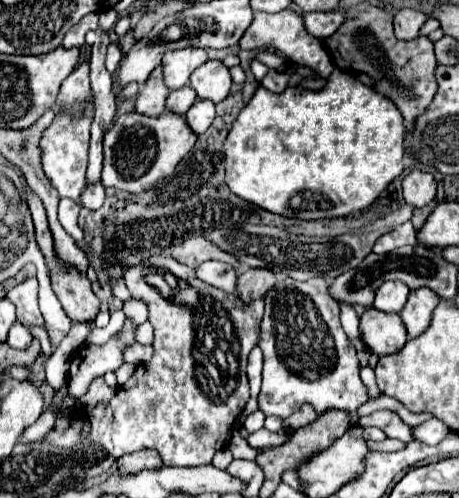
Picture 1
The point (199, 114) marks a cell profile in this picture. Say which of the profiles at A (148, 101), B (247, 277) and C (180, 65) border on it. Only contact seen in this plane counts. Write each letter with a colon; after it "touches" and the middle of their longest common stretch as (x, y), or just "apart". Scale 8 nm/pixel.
A: apart
B: apart
C: apart

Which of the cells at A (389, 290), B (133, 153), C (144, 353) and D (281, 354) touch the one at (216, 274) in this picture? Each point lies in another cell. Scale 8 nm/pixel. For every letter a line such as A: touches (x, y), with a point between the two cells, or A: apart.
A: apart
B: apart
C: apart
D: apart

